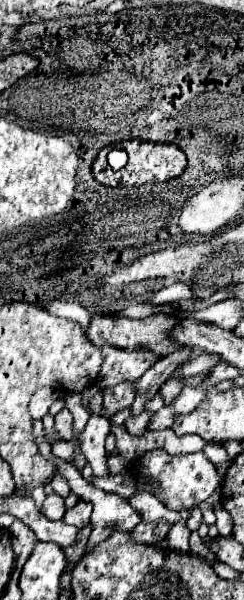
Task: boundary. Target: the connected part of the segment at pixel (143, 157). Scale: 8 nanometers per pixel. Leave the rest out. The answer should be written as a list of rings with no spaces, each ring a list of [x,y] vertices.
[[[133,139],[133,141],[121,141],[117,147],[127,149],[127,153],[129,153],[129,163],[123,169],[119,169],[119,171],[111,171],[109,169],[107,159],[105,159],[107,153],[109,153],[109,147],[101,149],[101,153],[97,155],[97,159],[93,163],[93,175],[105,187],[119,187],[119,185],[137,187],[137,185],[155,183],[155,181],[169,181],[169,179],[179,177],[187,167],[185,153],[173,143],[147,143],[147,141]]]

